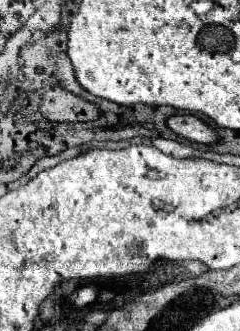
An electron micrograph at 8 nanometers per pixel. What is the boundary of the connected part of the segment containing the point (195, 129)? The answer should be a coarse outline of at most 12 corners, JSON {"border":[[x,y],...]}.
{"border":[[173,115],[167,127],[193,143],[213,143],[217,135],[195,115]]}

